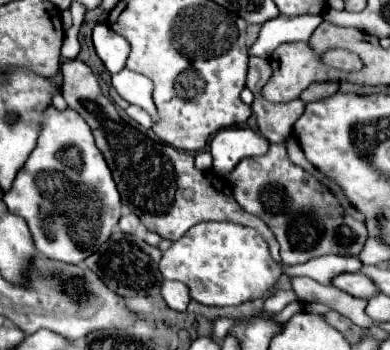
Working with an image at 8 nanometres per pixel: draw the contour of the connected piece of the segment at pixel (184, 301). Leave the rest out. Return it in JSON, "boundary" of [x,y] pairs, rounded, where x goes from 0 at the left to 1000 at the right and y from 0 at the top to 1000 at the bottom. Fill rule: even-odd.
{"boundary":[[[423,800],[418,806],[418,823],[413,823],[413,840],[428,863],[433,880],[444,886],[459,886],[459,891],[474,891],[479,869],[490,863],[490,846],[485,846],[485,823],[454,800]]]}

